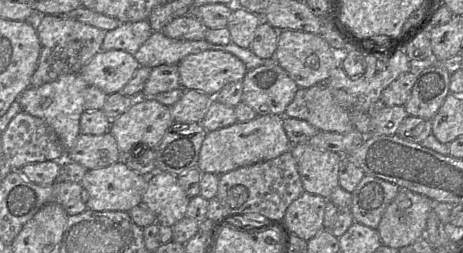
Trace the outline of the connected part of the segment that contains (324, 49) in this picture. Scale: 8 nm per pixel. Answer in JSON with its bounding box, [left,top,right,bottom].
[274,29,340,88]

